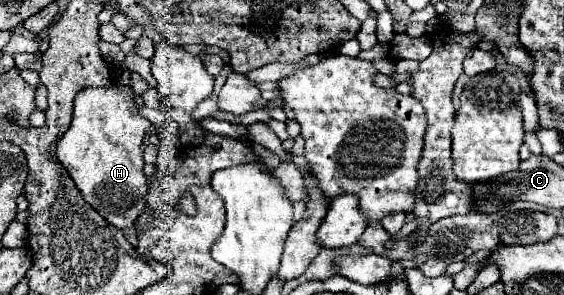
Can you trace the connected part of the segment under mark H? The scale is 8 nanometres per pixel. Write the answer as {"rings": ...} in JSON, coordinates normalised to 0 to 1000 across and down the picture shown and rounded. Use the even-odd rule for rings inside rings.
{"rings":[[[232,292],[151,298],[133,332],[126,434],[101,481],[101,536],[122,576],[144,664],[200,766],[232,786],[243,732],[257,712],[261,597],[254,583],[257,481],[271,420],[246,393]]]}

